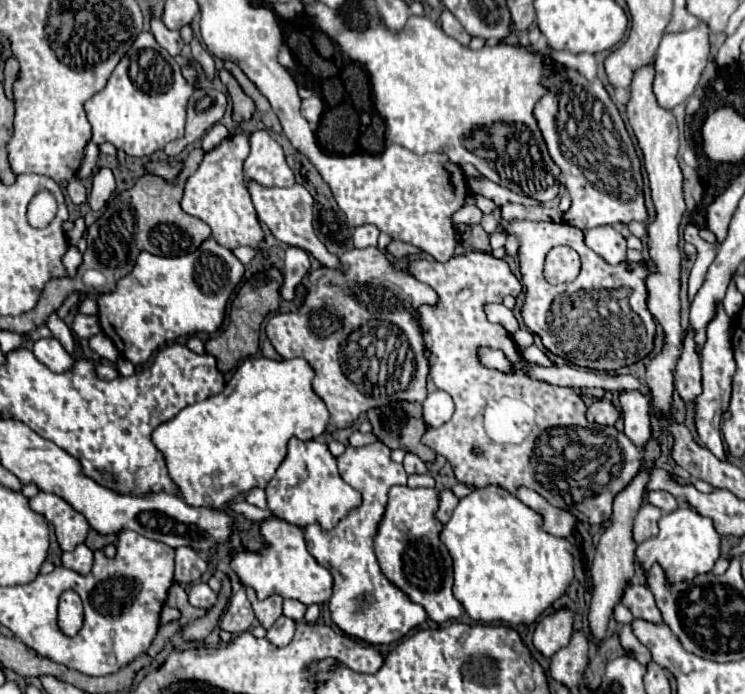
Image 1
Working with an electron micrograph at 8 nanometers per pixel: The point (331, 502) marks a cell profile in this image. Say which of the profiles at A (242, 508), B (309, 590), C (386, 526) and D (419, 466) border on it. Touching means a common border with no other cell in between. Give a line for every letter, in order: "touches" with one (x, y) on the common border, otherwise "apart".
A: touches (271, 511)
B: touches (289, 522)
C: apart
D: apart

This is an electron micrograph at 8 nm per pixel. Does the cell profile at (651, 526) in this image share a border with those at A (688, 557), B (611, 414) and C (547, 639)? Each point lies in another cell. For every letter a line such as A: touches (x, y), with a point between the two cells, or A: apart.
A: touches (655, 533)
B: apart
C: apart

